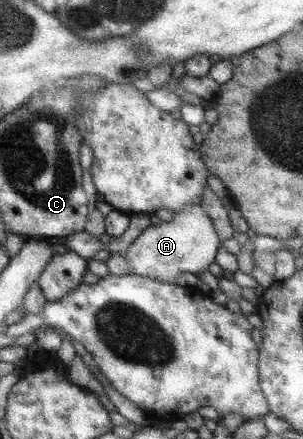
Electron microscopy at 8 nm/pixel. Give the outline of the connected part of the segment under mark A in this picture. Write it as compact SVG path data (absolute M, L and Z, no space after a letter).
M203 201L195 206L182 207L181 211L173 211L174 218L169 222L160 221L158 225L144 229L128 251L123 253L131 274L175 284L182 273L199 275L207 272L211 263L215 262L223 242L214 228L212 218L202 206Z

